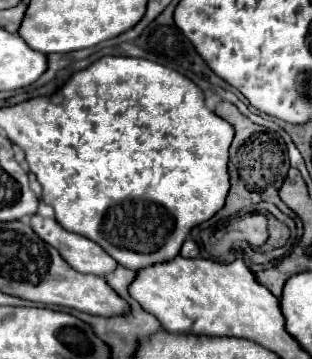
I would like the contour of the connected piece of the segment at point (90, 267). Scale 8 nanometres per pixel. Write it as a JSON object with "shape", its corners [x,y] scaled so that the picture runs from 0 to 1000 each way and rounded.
{"shape":[[[115,593],[96,604],[96,627],[122,649],[122,660],[135,660],[154,682],[179,688],[199,721],[256,760],[340,766],[378,738],[314,677],[199,638],[179,610],[154,610]]]}

